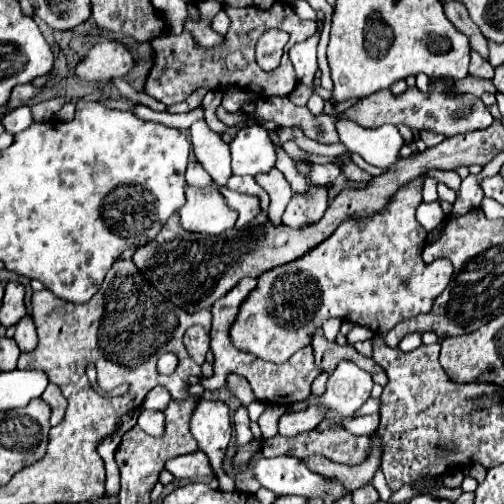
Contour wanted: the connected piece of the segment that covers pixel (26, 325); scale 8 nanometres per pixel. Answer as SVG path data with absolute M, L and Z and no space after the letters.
M24 316L20 320L20 324L16 326L16 334L14 334L16 344L20 346L20 352L32 352L38 344L38 336L36 336L36 328L30 316Z

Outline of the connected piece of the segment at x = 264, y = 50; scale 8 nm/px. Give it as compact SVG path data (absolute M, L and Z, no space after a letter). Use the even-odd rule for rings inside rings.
M266 30L256 44L256 62L264 72L272 72L280 66L280 58L284 46L288 42L288 34L280 30Z

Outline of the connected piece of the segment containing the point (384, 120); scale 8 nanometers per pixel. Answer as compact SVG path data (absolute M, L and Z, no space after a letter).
M432 80L432 92L422 94L418 88L408 88L404 94L394 96L390 90L378 90L376 94L370 94L368 98L362 98L356 106L344 110L346 118L352 118L364 128L378 128L384 124L406 124L412 130L432 130L440 132L444 136L456 136L456 134L466 134L474 130L488 128L494 118L484 106L484 102L472 94L448 94L448 86L444 80Z

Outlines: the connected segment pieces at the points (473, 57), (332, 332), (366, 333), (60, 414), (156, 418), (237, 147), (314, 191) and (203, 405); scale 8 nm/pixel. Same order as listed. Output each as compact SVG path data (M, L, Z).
M476 52L470 54L470 72L476 78L486 78L486 80L492 80L494 78L492 64L490 62L484 62Z
M328 318L328 320L322 324L324 336L332 342L332 340L336 338L336 334L340 332L340 326L342 326L342 320L340 320L340 318Z
M355 325L350 332L348 332L346 338L348 343L353 345L356 342L369 340L373 337L374 333L365 326Z
M48 386L42 394L42 400L52 408L52 418L50 418L50 426L56 426L60 424L60 420L64 418L64 412L66 412L66 406L68 402L64 402L64 396L60 394L58 386Z
M144 410L138 418L138 424L142 426L142 430L146 434L162 434L164 432L164 414L156 412L156 410Z
M258 124L244 126L230 144L232 172L238 176L256 176L270 172L276 166L276 148L268 134Z
M310 186L310 196L294 194L282 222L294 230L318 222L328 208L328 190L324 186Z
M200 398L200 406L196 406L196 414L192 414L190 422L192 436L196 438L202 452L208 454L210 464L218 476L220 490L232 492L234 480L226 476L222 462L226 456L226 448L232 438L232 424L230 424L230 410L224 402L208 402Z

